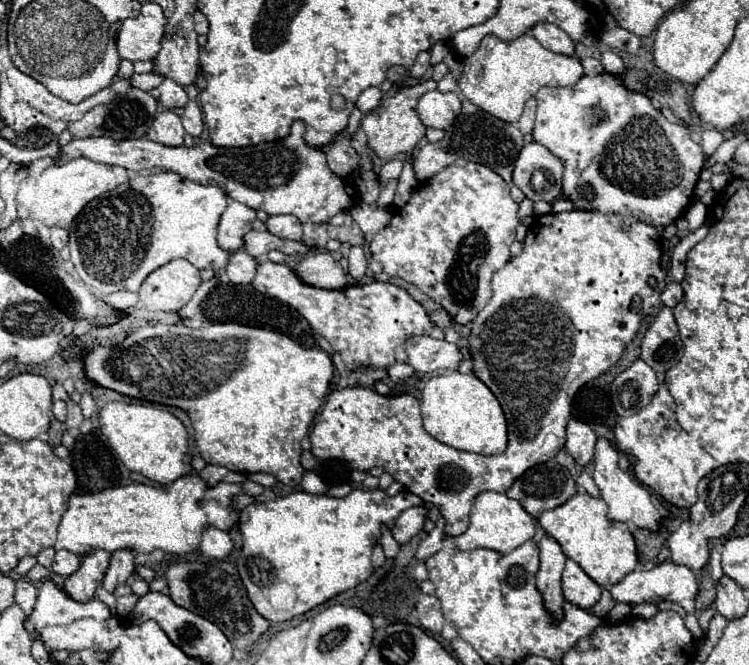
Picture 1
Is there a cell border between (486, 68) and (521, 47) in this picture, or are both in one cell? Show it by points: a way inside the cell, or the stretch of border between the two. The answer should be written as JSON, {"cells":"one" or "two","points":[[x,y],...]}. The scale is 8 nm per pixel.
{"cells":"one","points":[[497,63],[507,59]]}

